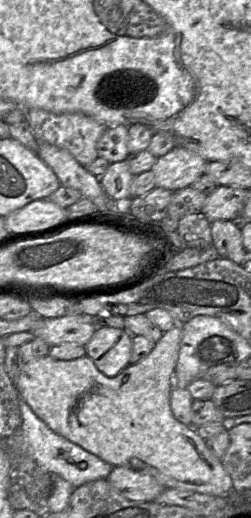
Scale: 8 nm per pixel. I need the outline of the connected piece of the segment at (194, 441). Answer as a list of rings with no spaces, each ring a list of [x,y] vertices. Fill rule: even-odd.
[[[176,324],[171,330],[163,333],[145,358],[128,365],[115,376],[106,376],[100,372],[86,354],[72,360],[60,360],[46,355],[23,364],[16,388],[21,399],[51,430],[113,467],[122,466],[147,472],[164,488],[227,496],[232,491],[233,485],[221,459],[212,454],[196,429],[179,422],[170,408],[173,371],[182,339],[181,325],[183,324]]]

